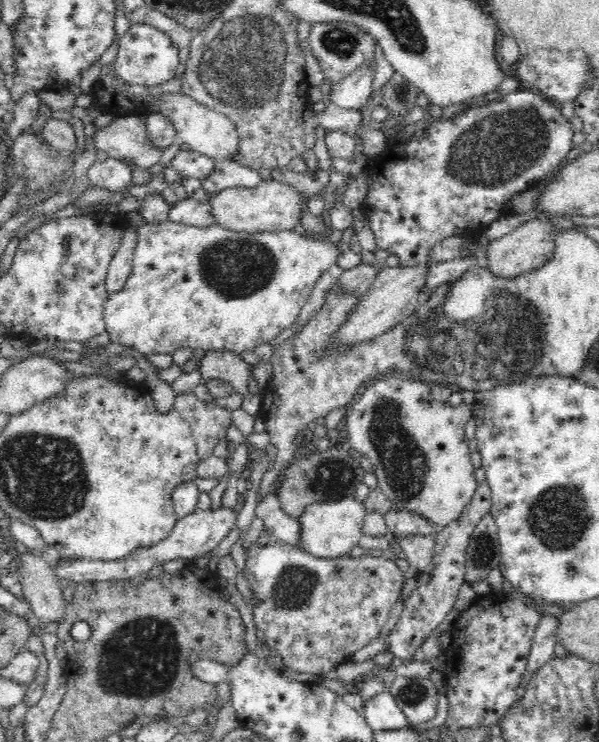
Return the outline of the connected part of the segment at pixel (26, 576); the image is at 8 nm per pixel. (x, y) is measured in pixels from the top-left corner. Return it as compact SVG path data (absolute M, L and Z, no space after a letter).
M24 553L21 561L17 578L34 614L44 625L57 622L60 626L64 622L68 605L54 568L40 555L32 553Z

